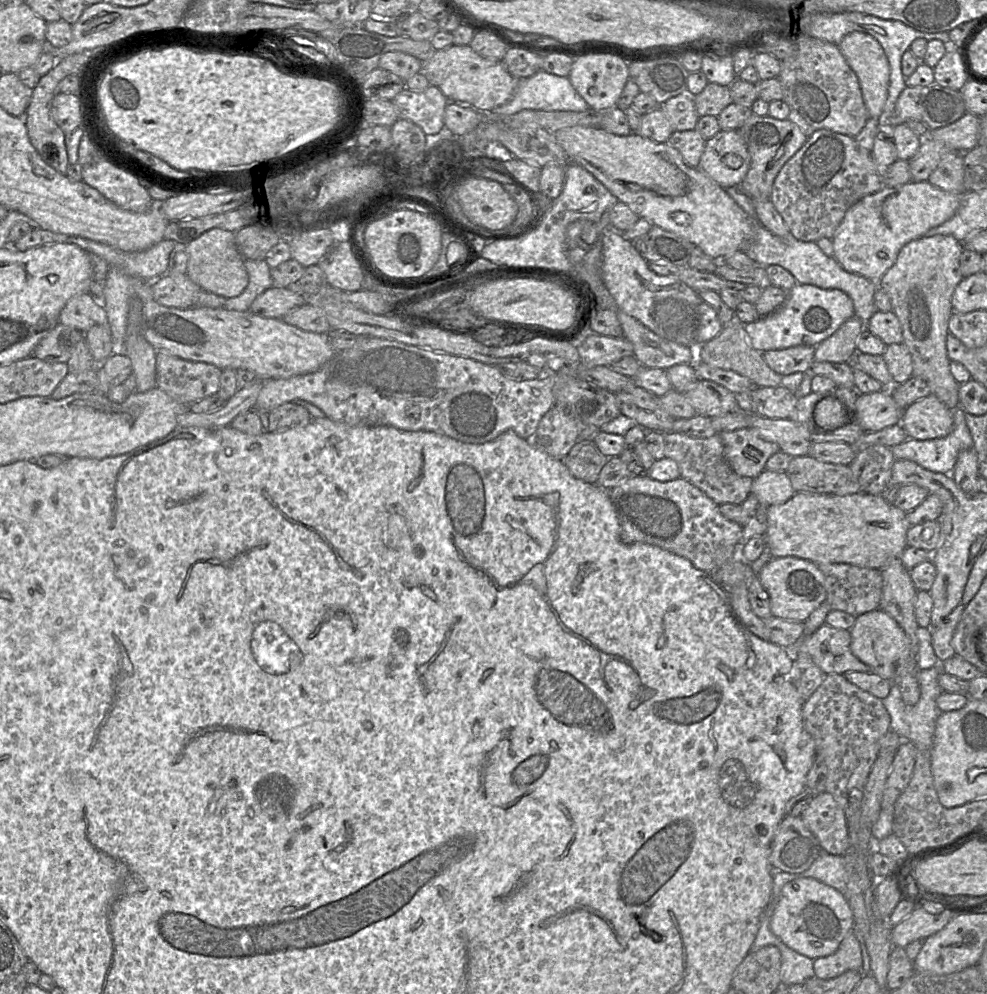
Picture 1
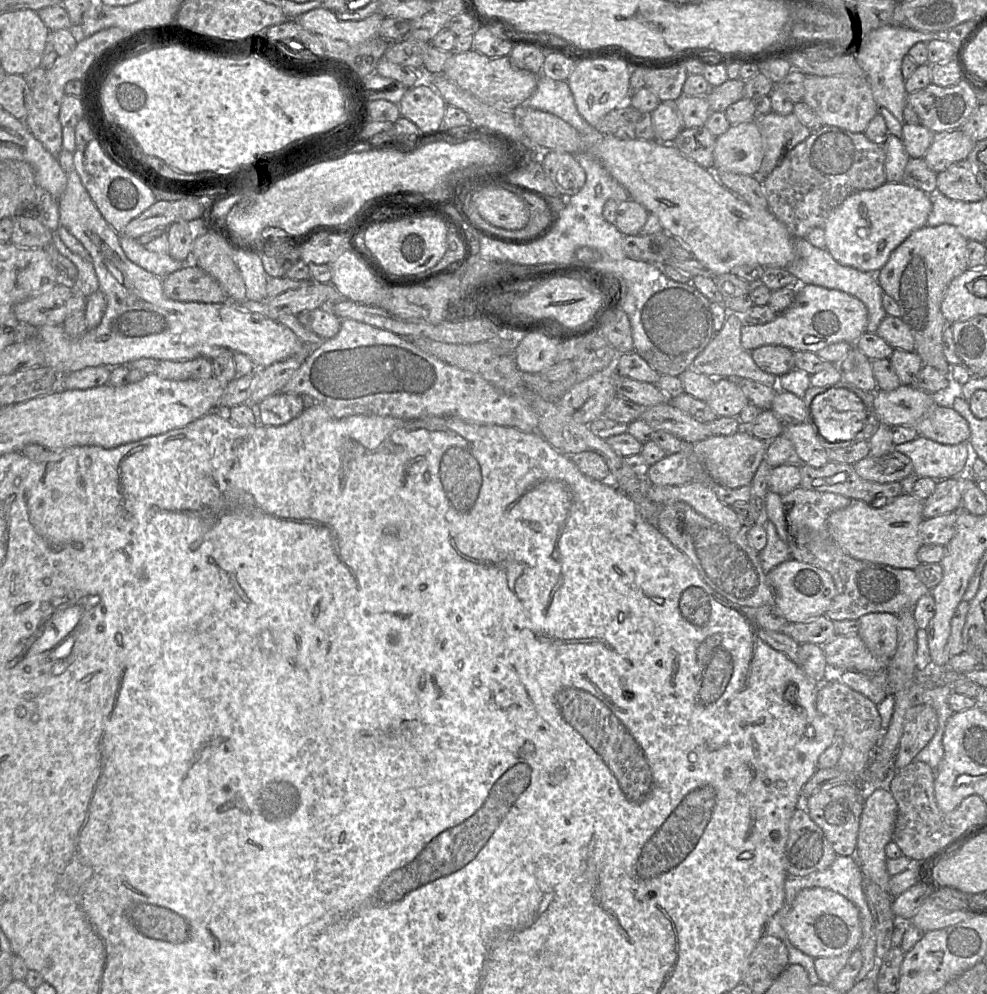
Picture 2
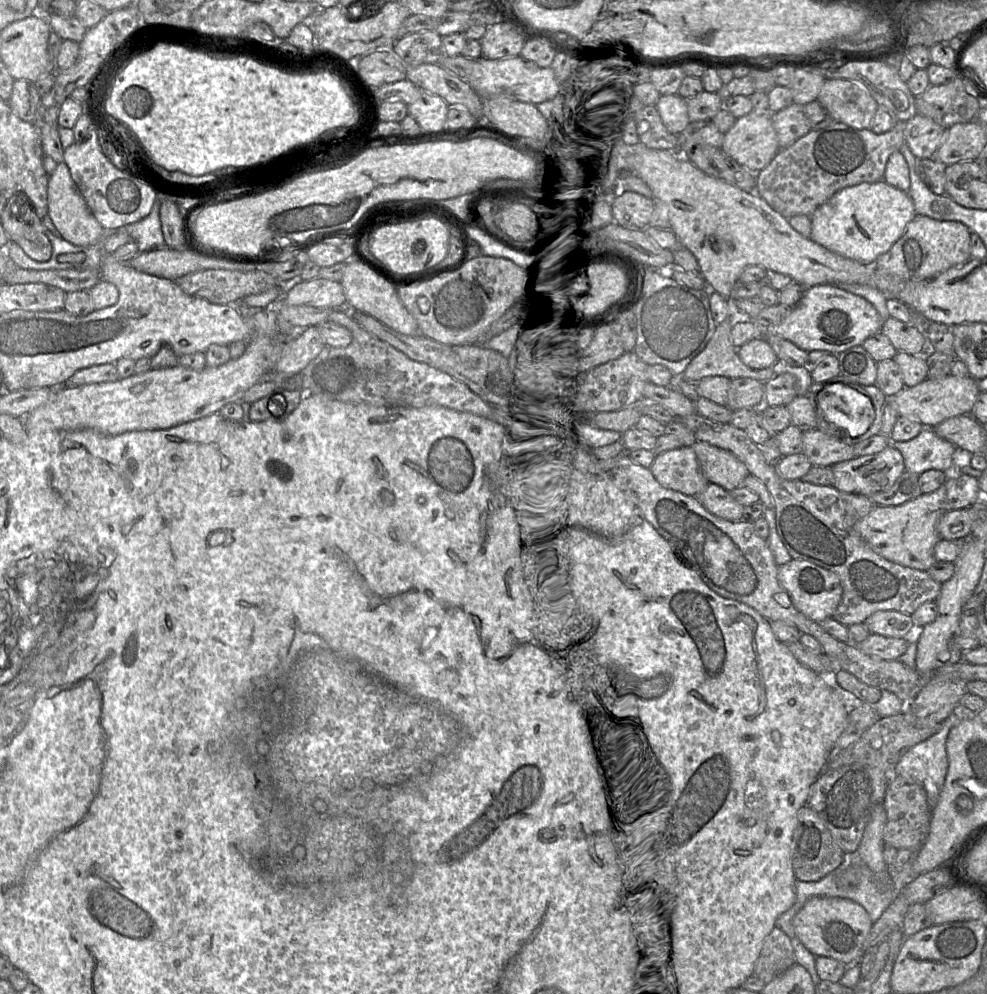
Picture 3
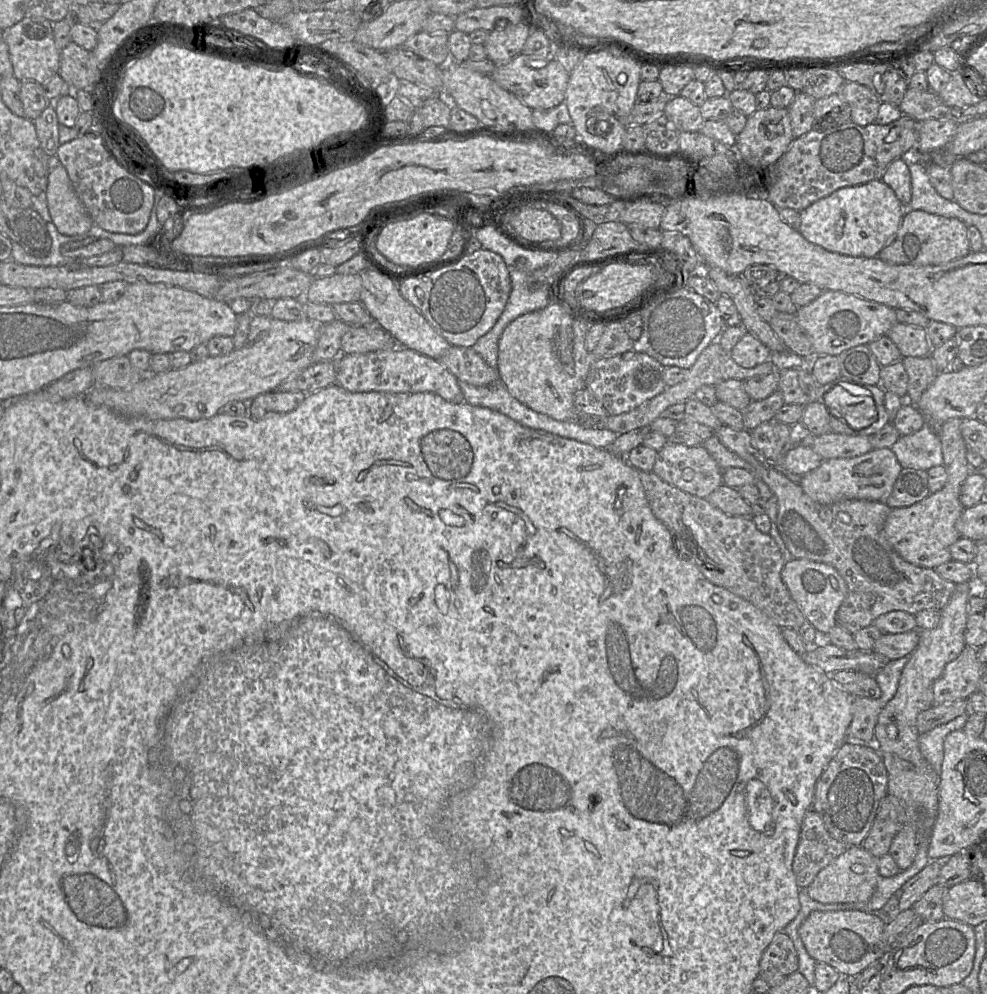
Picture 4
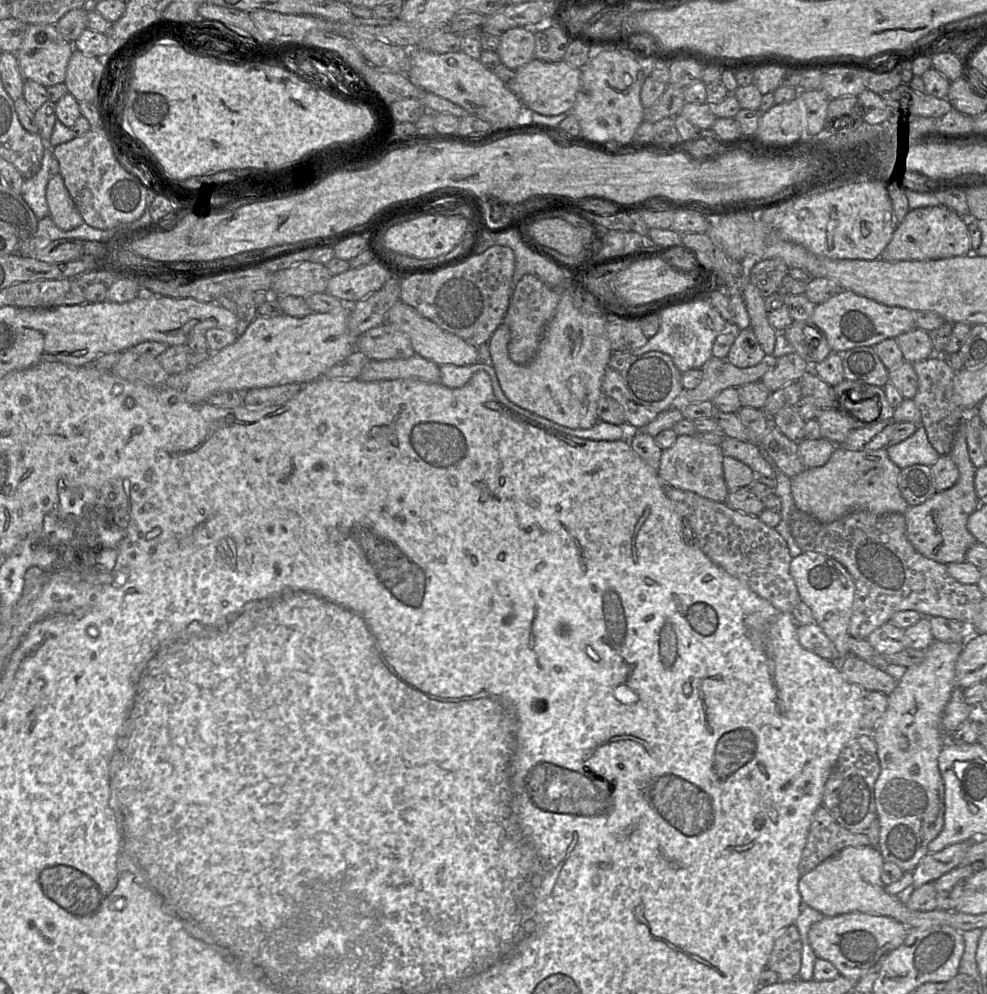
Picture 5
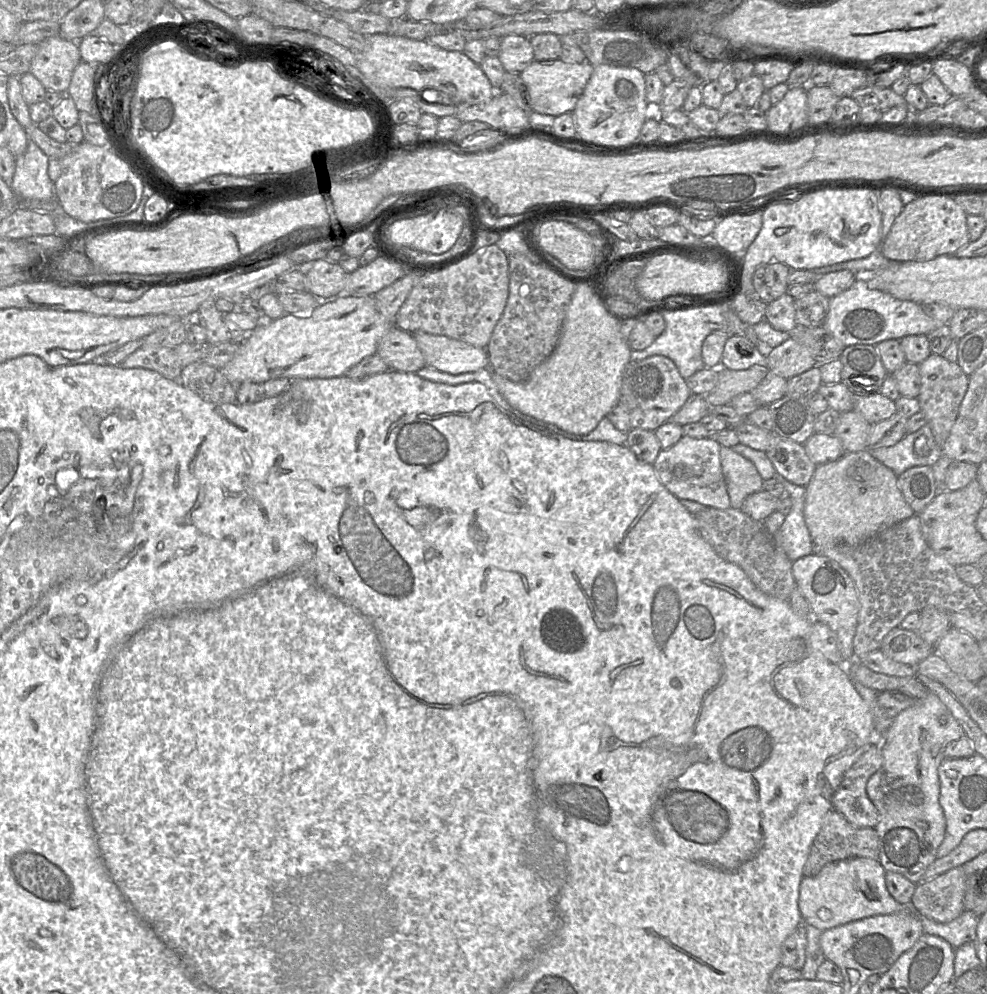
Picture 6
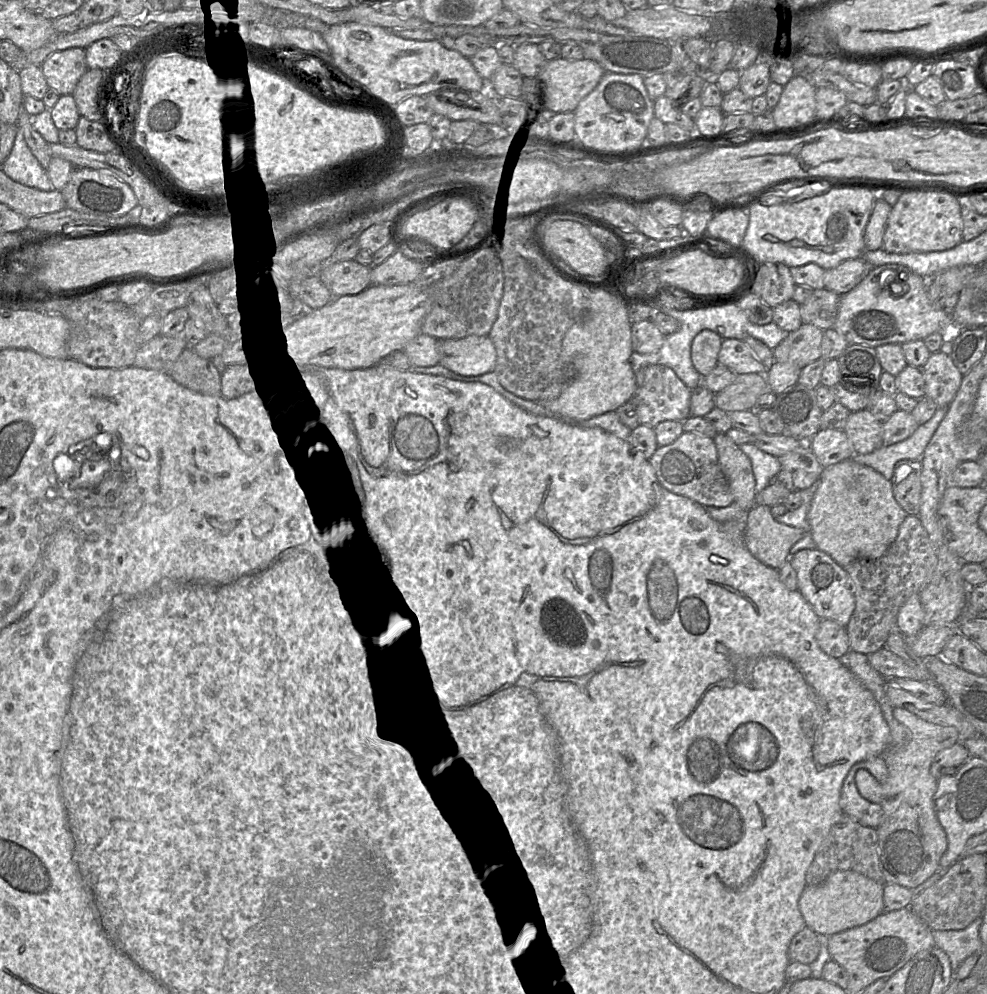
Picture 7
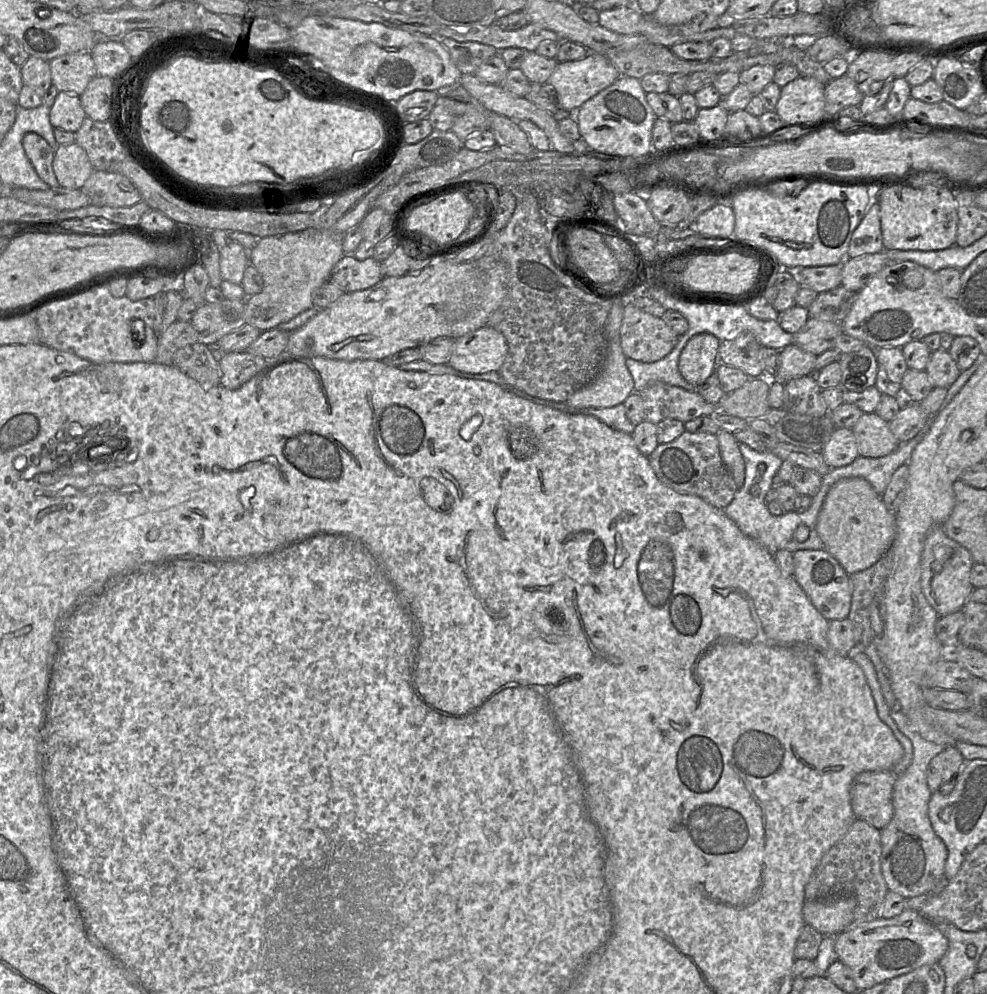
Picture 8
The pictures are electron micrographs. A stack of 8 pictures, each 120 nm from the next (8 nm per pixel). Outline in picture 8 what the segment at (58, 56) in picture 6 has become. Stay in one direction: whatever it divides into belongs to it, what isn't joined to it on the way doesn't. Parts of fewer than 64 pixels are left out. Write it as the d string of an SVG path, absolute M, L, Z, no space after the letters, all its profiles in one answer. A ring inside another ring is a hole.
M90 52L66 54L49 61L52 84L58 92L81 95L96 76L94 60Z

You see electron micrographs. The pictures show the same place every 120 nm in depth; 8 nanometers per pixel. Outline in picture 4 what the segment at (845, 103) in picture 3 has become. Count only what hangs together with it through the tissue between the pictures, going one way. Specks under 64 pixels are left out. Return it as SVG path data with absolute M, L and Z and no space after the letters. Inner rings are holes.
M845 82L839 93L850 106L852 122L866 126L875 121L881 101L868 87L856 82Z

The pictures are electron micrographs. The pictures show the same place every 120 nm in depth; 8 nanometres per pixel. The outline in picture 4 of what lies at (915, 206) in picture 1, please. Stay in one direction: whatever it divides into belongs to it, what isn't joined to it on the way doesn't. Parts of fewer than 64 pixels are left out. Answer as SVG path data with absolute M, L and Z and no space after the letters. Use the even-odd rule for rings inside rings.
M881 179L842 187L800 212L798 231L809 242L853 257L877 257L900 227L906 209L895 192Z

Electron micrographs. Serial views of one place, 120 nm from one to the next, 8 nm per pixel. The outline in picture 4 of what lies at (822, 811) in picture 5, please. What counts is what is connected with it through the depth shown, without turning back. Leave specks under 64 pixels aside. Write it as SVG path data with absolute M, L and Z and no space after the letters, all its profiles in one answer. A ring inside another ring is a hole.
M810 808L803 819L792 862L799 888L807 888L819 871L843 854L847 848L849 848L847 845L829 834L822 817Z

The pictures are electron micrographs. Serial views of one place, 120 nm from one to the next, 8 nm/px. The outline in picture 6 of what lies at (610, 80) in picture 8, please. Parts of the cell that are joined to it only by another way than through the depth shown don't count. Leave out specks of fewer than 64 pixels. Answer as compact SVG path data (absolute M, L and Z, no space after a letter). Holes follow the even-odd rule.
M558 58L548 61L533 61L520 76L528 90L531 109L534 112L554 117L572 112L593 73L594 66L585 61L569 63Z

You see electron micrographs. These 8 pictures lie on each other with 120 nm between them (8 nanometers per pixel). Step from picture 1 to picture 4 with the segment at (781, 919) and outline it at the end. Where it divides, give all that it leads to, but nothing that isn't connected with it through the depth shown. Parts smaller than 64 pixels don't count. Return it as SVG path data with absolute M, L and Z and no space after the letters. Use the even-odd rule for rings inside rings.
M859 910L812 911L802 922L798 934L808 954L833 967L842 976L861 973L872 963L885 959L883 932L886 924L876 913Z

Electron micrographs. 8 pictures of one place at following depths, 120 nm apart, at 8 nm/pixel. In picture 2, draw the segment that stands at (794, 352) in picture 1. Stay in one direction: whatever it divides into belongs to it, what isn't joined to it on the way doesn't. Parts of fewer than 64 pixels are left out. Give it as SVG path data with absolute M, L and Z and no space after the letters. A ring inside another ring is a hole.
M766 345L751 351L751 355L757 366L775 376L784 375L793 369L794 351L785 346Z

